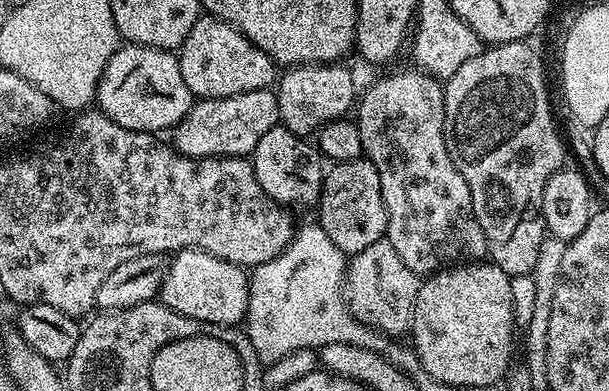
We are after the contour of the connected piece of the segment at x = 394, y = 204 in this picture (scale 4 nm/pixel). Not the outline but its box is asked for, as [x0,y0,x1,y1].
[356,71,487,275]

